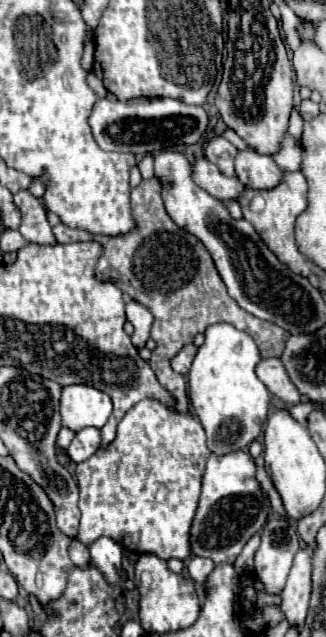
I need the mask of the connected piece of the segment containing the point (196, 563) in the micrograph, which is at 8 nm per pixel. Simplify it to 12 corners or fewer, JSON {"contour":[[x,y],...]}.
{"contour":[[193,556],[187,572],[197,584],[207,588],[207,578],[215,568],[213,560]]}

